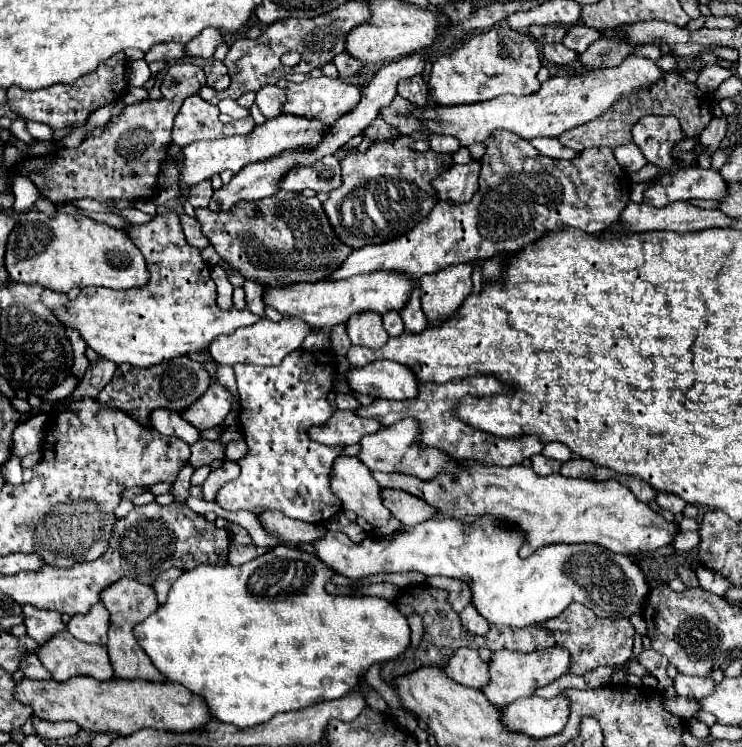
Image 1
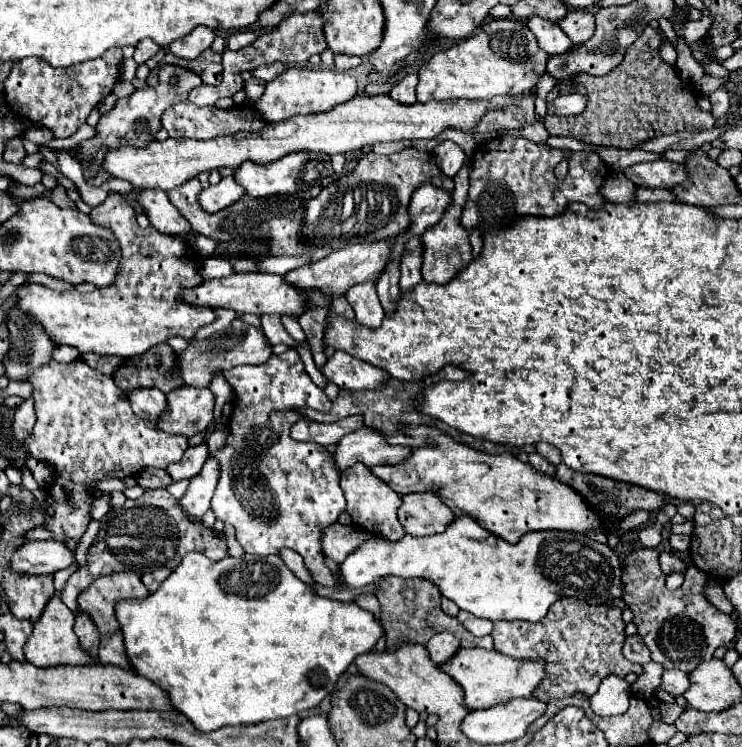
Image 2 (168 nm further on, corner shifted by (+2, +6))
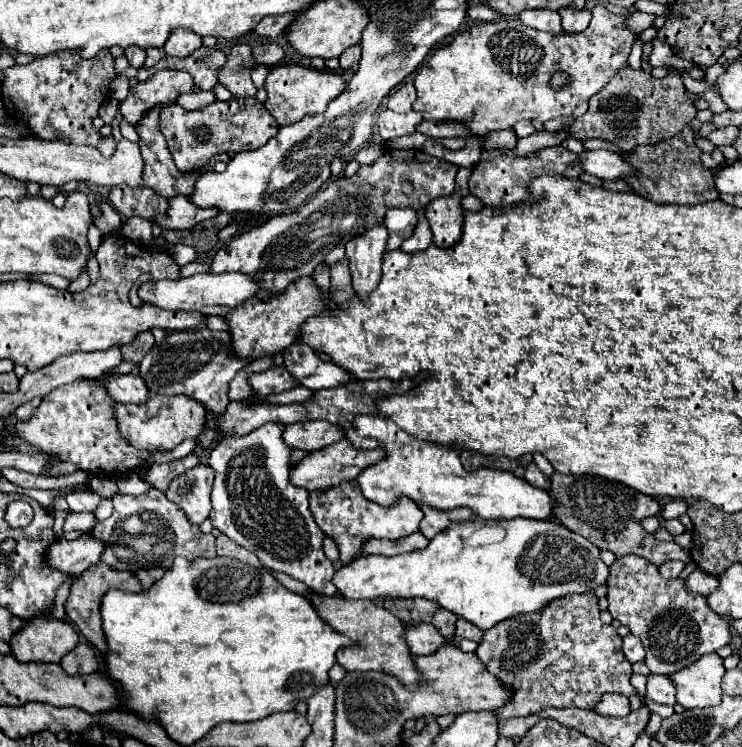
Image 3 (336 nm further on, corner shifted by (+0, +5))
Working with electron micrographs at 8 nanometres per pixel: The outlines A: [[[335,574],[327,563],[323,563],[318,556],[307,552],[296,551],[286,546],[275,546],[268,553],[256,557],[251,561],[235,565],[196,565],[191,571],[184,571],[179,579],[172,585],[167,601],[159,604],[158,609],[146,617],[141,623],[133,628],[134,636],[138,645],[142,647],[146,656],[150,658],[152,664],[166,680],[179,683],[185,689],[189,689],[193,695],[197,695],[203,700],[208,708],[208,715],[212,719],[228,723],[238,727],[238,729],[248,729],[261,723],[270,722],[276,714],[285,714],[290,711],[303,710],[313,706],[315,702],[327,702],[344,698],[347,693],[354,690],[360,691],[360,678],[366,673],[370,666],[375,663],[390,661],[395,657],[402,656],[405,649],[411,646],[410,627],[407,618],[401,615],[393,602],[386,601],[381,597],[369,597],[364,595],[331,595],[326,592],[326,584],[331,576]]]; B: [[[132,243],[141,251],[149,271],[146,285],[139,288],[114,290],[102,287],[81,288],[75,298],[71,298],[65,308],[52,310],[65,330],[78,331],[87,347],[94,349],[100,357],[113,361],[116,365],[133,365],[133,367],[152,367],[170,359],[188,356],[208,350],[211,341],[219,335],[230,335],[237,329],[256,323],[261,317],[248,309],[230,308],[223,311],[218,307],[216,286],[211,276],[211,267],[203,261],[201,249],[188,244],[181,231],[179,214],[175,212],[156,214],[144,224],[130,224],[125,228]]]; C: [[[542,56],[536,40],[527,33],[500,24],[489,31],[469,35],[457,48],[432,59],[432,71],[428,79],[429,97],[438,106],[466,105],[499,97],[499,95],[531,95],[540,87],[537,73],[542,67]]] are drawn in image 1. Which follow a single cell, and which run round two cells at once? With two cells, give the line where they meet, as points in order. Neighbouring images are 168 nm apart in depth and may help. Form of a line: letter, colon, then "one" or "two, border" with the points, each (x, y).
A: one
B: one
C: one

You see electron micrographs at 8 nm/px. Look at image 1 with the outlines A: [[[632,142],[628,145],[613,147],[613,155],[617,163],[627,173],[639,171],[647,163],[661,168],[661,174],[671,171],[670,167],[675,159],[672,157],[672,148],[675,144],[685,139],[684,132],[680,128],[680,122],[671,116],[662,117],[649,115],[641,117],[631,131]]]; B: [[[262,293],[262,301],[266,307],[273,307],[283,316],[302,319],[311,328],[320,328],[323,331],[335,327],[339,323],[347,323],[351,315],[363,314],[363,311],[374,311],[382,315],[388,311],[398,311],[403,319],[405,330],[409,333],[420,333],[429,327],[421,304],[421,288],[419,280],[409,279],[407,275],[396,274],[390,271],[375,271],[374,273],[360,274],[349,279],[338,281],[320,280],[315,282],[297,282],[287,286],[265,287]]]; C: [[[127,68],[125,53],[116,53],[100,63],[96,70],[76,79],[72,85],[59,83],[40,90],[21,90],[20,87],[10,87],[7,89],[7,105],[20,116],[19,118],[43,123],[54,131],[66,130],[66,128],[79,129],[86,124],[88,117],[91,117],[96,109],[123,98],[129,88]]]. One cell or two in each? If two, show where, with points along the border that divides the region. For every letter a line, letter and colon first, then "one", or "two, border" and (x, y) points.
A: two, border (632, 142), (640, 149), (648, 162)
B: two, border (415, 280), (412, 283), (406, 302), (398, 311)
C: one

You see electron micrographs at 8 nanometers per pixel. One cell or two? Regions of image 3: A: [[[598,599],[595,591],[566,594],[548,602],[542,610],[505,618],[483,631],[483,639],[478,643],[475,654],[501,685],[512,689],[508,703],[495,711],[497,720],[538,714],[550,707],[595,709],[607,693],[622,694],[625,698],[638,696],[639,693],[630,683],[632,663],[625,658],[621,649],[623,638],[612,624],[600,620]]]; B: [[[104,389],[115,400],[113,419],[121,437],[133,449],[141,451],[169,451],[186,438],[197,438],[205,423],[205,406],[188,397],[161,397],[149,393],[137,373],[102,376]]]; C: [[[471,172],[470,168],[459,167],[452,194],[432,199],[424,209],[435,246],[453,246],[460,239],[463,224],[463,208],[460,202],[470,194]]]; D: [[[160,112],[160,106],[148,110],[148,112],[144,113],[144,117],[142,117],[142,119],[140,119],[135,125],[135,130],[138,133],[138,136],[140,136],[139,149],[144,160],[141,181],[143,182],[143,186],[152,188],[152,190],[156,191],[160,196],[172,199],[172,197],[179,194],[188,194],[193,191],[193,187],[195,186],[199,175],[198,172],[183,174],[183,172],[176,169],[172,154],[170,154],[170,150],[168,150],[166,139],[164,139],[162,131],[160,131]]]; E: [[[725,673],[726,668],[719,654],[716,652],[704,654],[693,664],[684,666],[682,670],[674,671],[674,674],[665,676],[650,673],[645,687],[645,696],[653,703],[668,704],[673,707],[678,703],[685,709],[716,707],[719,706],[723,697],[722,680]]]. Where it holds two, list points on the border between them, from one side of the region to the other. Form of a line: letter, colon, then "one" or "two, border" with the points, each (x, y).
A: one
B: two, border (149, 393), (140, 403), (115, 402)
C: one
D: one
E: two, border (668, 676), (675, 687), (674, 697), (677, 702)

